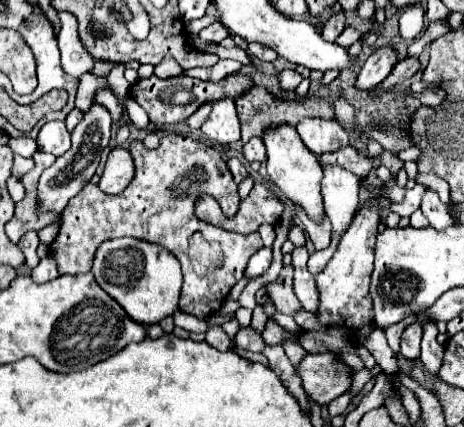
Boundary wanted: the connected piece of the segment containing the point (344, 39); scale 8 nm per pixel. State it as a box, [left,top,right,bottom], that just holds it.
[337,26,361,48]

